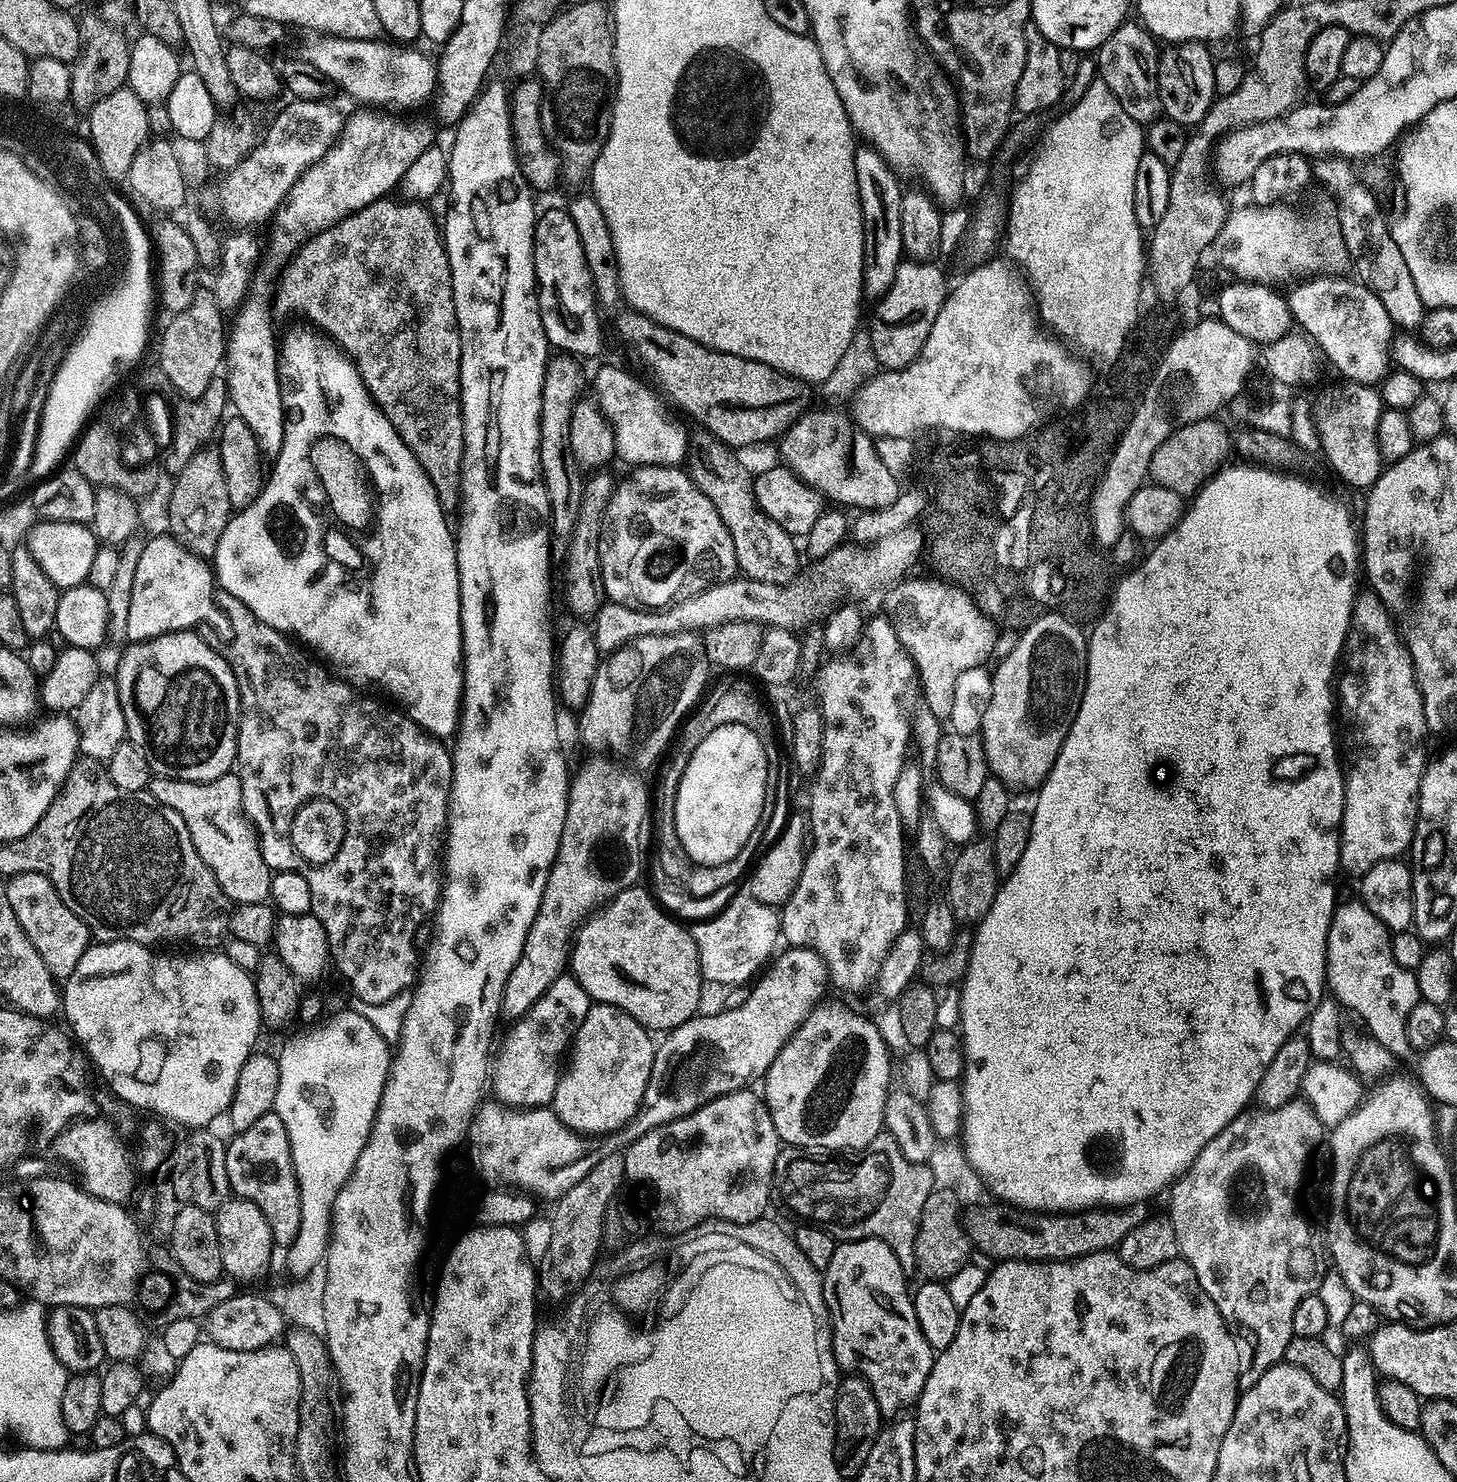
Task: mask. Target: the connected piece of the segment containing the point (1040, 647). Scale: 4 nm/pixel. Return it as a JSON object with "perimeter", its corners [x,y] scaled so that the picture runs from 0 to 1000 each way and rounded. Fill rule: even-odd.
{"perimeter":[[[732,416],[730,417],[715,418],[714,421],[711,421],[710,424],[708,424],[707,426],[701,426],[700,430],[699,430],[699,436],[696,436],[696,439],[693,439],[693,441],[690,441],[690,444],[686,446],[686,447],[683,449],[684,451],[682,451],[681,453],[682,468],[679,470],[679,475],[677,477],[676,483],[674,484],[671,496],[675,501],[675,508],[677,509],[679,522],[680,522],[683,526],[688,527],[688,529],[691,529],[693,532],[713,532],[717,526],[721,522],[721,520],[723,517],[723,514],[726,511],[726,509],[729,506],[732,498],[734,495],[734,490],[740,482],[744,464],[747,460],[747,433],[745,427],[741,427],[740,422],[741,421],[736,420]]]}

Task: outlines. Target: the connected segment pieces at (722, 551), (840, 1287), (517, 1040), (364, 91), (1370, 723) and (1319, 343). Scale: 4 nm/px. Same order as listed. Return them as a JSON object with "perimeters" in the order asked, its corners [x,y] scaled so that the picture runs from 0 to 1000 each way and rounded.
{"perimeters":[[[[450,313],[449,314],[437,314],[432,318],[434,319],[428,325],[426,323],[421,331],[420,331],[419,339],[416,341],[415,348],[412,350],[412,365],[410,366],[412,389],[415,393],[415,401],[419,407],[428,408],[430,410],[456,412],[467,404],[479,401],[487,396],[488,394],[495,394],[497,391],[503,391],[506,388],[504,366],[501,363],[496,350],[493,350],[493,344],[490,344],[487,336],[485,336],[485,333],[482,333],[482,331],[479,331],[479,328],[475,327],[475,323],[472,322],[472,318],[469,315],[456,316],[454,313]]],[[[598,834],[594,837],[574,839],[572,849],[570,849],[570,854],[565,856],[565,860],[566,875],[568,882],[567,888],[571,890],[571,912],[574,914],[577,926],[590,928],[595,933],[597,938],[600,938],[605,956],[615,957],[623,953],[620,952],[623,950],[624,952],[631,944],[633,935],[636,935],[636,930],[638,930],[641,913],[638,906],[636,906],[633,900],[633,895],[630,895],[623,861],[614,843],[611,843],[608,838]]],[[[388,657],[384,659],[377,666],[364,679],[356,687],[351,689],[351,694],[346,699],[346,702],[342,702],[342,709],[339,713],[339,717],[336,721],[336,734],[340,736],[340,742],[342,744],[353,749],[360,748],[372,748],[378,746],[382,731],[386,725],[386,715],[384,712],[391,709],[393,700],[399,692],[405,679],[405,673],[402,668],[396,663],[395,659]]],[[[222,23],[213,26],[214,26],[209,31],[208,40],[211,43],[213,43],[224,55],[227,56],[229,55],[243,67],[247,68],[247,70],[253,72],[268,72],[265,70],[284,72],[293,65],[294,67],[299,61],[300,45],[297,40],[296,42],[294,38],[290,38],[284,34],[275,34],[273,32],[275,32],[261,27],[235,26],[231,24],[223,24]]],[[[941,398],[934,399],[931,403],[931,408],[928,410],[928,422],[925,423],[925,429],[922,431],[921,441],[921,453],[918,456],[918,489],[922,491],[921,494],[921,518],[922,520],[922,549],[920,555],[920,586],[925,588],[929,592],[933,592],[940,587],[940,584],[946,584],[949,580],[957,580],[963,578],[968,573],[969,564],[971,563],[972,550],[974,548],[974,530],[976,528],[979,511],[977,511],[977,497],[981,496],[977,474],[975,464],[972,462],[972,450],[966,441],[966,437],[960,426],[960,422],[951,406]]],[[[899,188],[892,191],[886,199],[883,199],[884,208],[887,215],[892,219],[894,226],[920,251],[923,257],[929,259],[944,260],[953,254],[957,246],[957,219],[949,204],[938,192],[927,189],[909,189],[911,188]]]]}

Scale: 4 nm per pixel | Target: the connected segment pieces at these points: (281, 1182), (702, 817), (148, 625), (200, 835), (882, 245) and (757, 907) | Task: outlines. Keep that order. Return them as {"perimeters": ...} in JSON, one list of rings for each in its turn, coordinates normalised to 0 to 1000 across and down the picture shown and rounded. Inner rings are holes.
{"perimeters":[[[[189,749],[180,752],[177,757],[174,757],[170,762],[161,765],[155,772],[155,791],[158,795],[159,804],[165,810],[174,810],[183,819],[183,825],[185,825],[185,833],[187,840],[190,843],[196,843],[205,835],[205,827],[207,827],[207,811],[205,803],[203,787],[200,783],[199,765],[196,765],[196,760],[194,760],[194,754],[191,754]]],[[[494,487],[487,491],[485,498],[479,501],[473,516],[468,522],[463,547],[465,565],[476,582],[485,585],[493,584],[501,582],[509,574],[518,558],[523,555],[523,538],[526,538],[526,524],[526,506],[518,493],[504,487]]],[[[117,360],[105,361],[100,366],[95,385],[92,385],[92,401],[89,401],[89,433],[102,432],[115,426],[134,424],[147,413],[147,386],[143,379],[134,375]]],[[[157,522],[145,528],[130,528],[105,523],[101,534],[104,539],[125,549],[125,555],[128,555],[128,560],[130,560],[133,574],[136,574],[139,582],[144,584],[147,592],[150,592],[150,598],[152,598],[160,611],[180,609],[185,607],[188,589],[180,579],[176,559],[167,550],[164,524]]],[[[595,99],[588,99],[586,104],[586,117],[589,120],[589,134],[592,139],[592,158],[593,159],[593,168],[592,169],[592,199],[603,201],[608,199],[611,196],[611,193],[614,190],[614,185],[620,173],[619,142],[618,141],[618,122],[615,117],[610,113],[609,109],[601,102]]],[[[513,603],[506,604],[488,620],[476,623],[474,628],[479,638],[480,658],[491,664],[513,665],[531,647],[533,634],[535,635],[537,632],[535,615]]]]}

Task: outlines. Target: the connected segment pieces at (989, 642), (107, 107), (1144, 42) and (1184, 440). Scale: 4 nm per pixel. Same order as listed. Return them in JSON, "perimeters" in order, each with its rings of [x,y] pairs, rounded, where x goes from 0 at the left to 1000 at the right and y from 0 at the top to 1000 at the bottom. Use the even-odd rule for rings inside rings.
{"perimeters":[[[[621,390],[606,400],[606,415],[614,422],[614,428],[623,439],[634,464],[633,472],[646,487],[650,487],[655,473],[655,460],[663,452],[677,449],[684,435],[685,426],[678,421],[660,401],[660,397],[648,390]]],[[[86,58],[78,61],[78,63],[74,63],[60,76],[60,94],[75,122],[84,122],[93,105],[102,96],[102,74],[102,71],[99,70],[91,59]]],[[[777,16],[769,16],[767,20],[765,20],[765,23],[759,26],[759,28],[756,28],[751,38],[754,53],[758,54],[759,58],[762,58],[762,61],[767,66],[767,69],[770,69],[770,74],[773,74],[773,77],[776,77],[778,82],[787,85],[798,78],[793,60],[793,44],[796,40],[797,33],[784,16]]],[[[830,282],[808,288],[803,296],[800,296],[800,298],[792,304],[788,318],[790,326],[800,328],[813,336],[823,332],[827,325],[837,316],[837,313],[842,309],[843,301],[844,304],[844,294],[843,297],[842,290],[836,284],[837,283]]]]}

